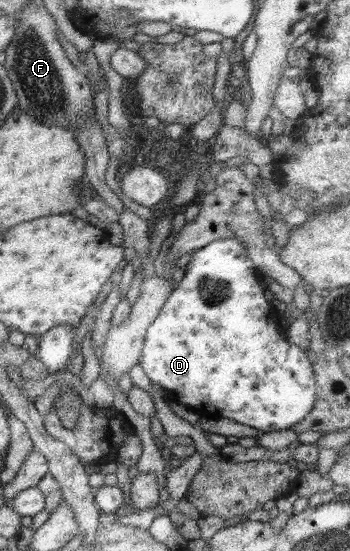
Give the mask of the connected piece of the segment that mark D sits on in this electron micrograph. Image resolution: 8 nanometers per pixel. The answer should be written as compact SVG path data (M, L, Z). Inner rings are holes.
M235 237L219 239L219 241L209 243L203 249L196 250L195 253L192 253L191 260L185 266L183 279L177 283L170 296L167 296L157 317L146 330L140 365L152 384L157 384L165 389L169 400L179 401L179 403L196 410L201 416L209 415L211 417L227 418L258 429L261 432L283 431L283 429L290 429L290 427L302 422L307 417L307 414L316 404L316 397L322 389L317 384L314 365L307 358L305 349L287 341L286 336L277 330L281 317L273 313L276 305L270 303L270 300L267 299L265 295L267 289L263 279L263 276L257 273L256 265L250 258L250 254L247 253L247 249Z

